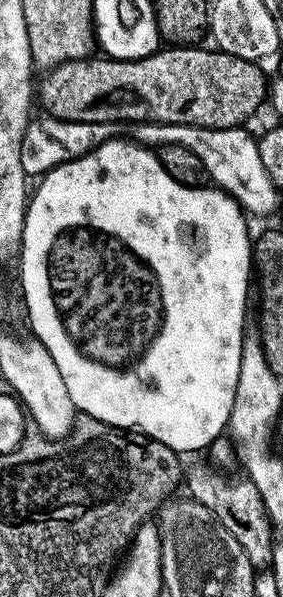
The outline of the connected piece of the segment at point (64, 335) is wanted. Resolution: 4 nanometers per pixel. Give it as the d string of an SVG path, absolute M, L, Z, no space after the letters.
M111 137L106 142L101 143L96 149L92 149L86 155L81 155L78 159L73 159L67 163L61 163L59 167L54 167L41 176L39 187L33 188L30 203L26 207L26 216L24 217L24 233L22 234L22 246L20 248L20 260L22 259L22 295L26 298L26 315L30 318L30 327L33 338L52 353L52 361L56 361L56 369L60 369L60 377L64 377L64 385L68 385L68 397L72 397L75 408L81 414L91 415L94 419L104 421L113 427L125 427L127 429L137 429L141 434L150 439L160 441L168 445L179 453L185 451L198 451L209 448L210 444L219 438L218 435L227 430L230 414L232 413L232 401L236 397L236 381L240 377L240 349L242 348L242 337L247 330L246 324L246 294L252 291L252 234L246 228L247 212L242 210L241 204L233 195L227 195L225 191L213 186L204 187L183 187L180 181L168 177L160 165L157 154L129 138L118 139Z

